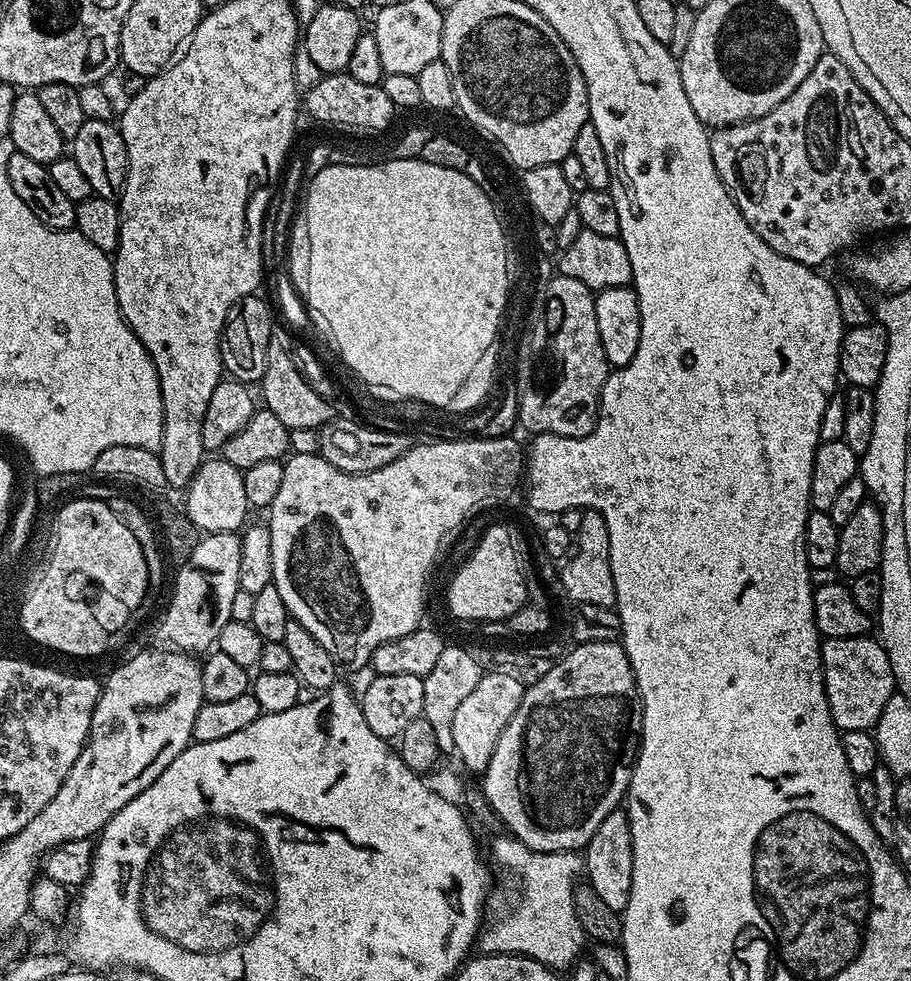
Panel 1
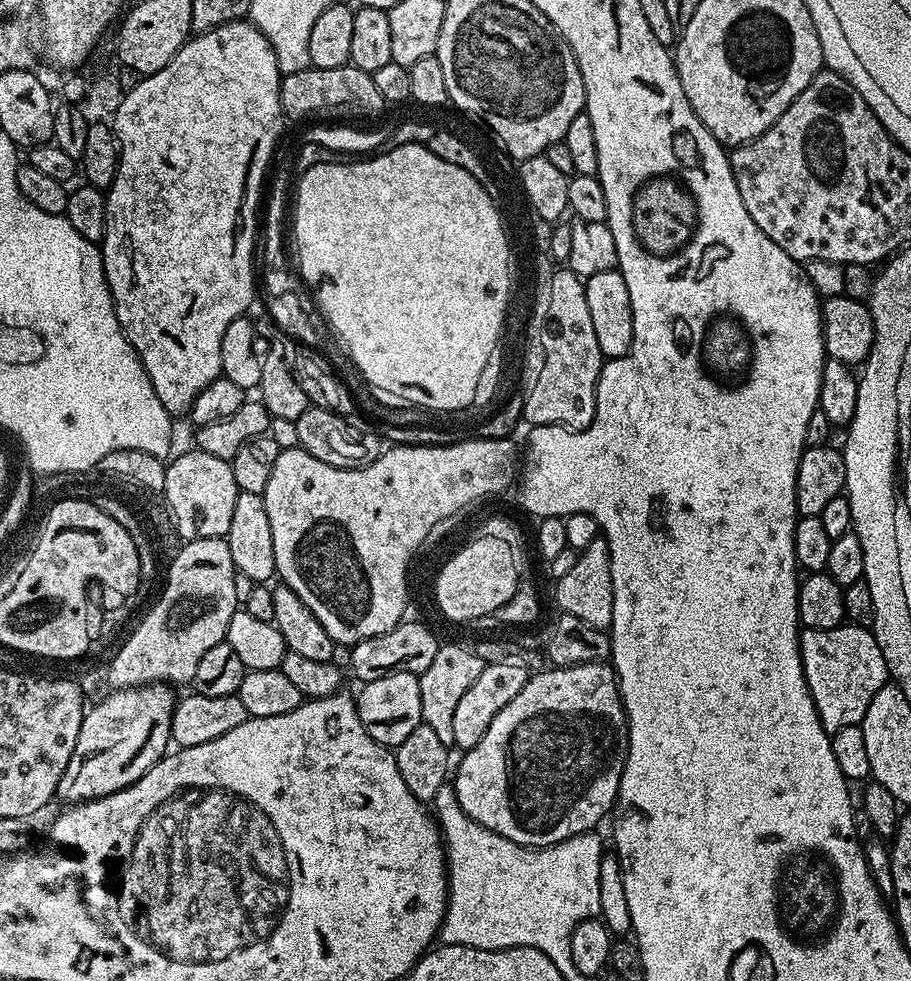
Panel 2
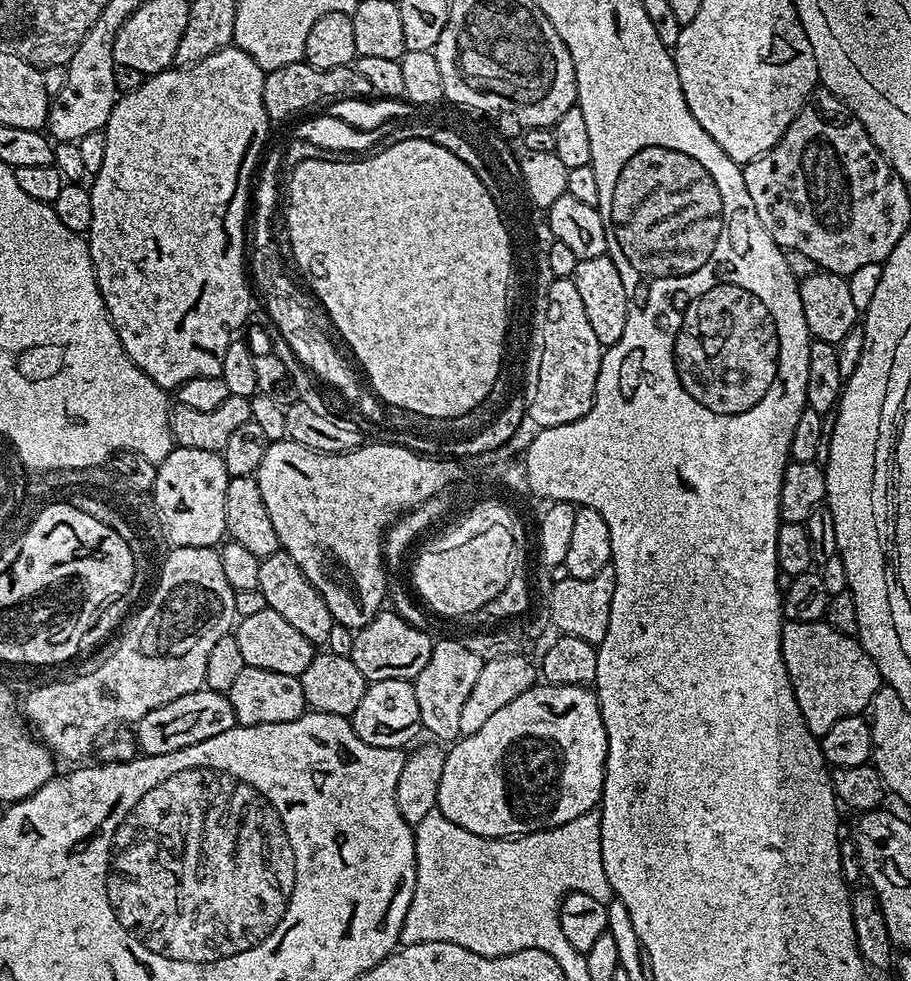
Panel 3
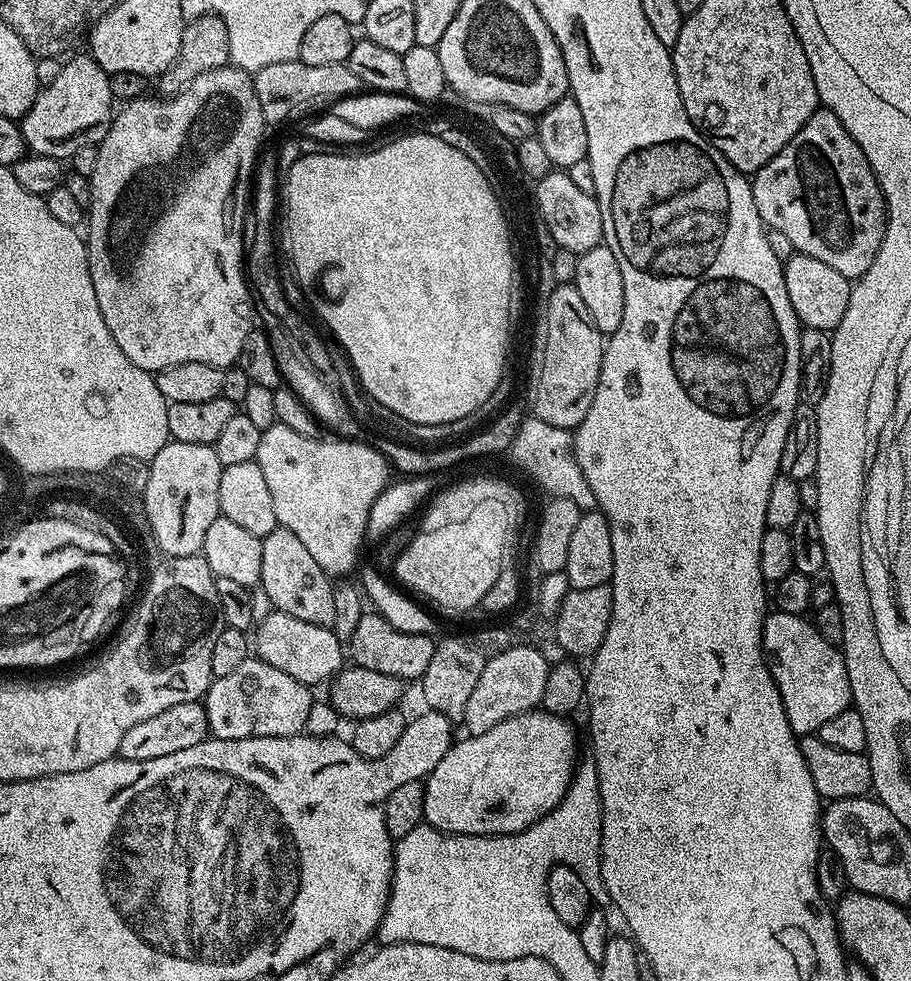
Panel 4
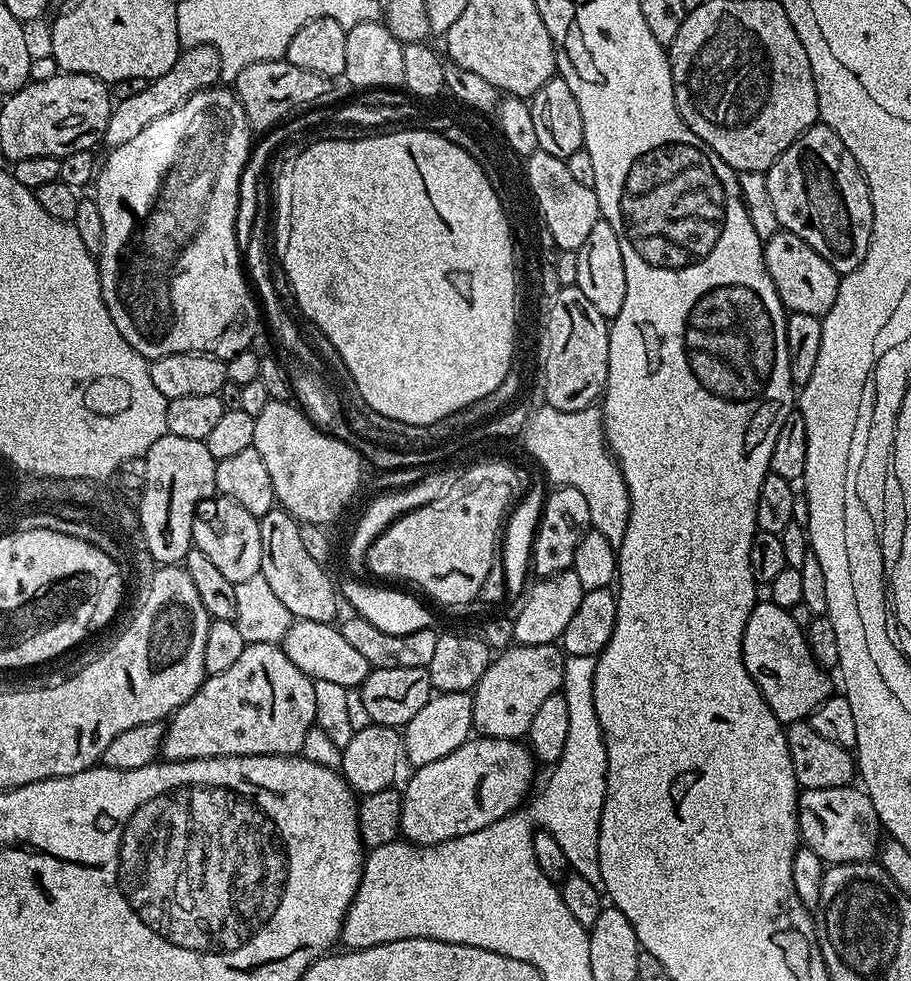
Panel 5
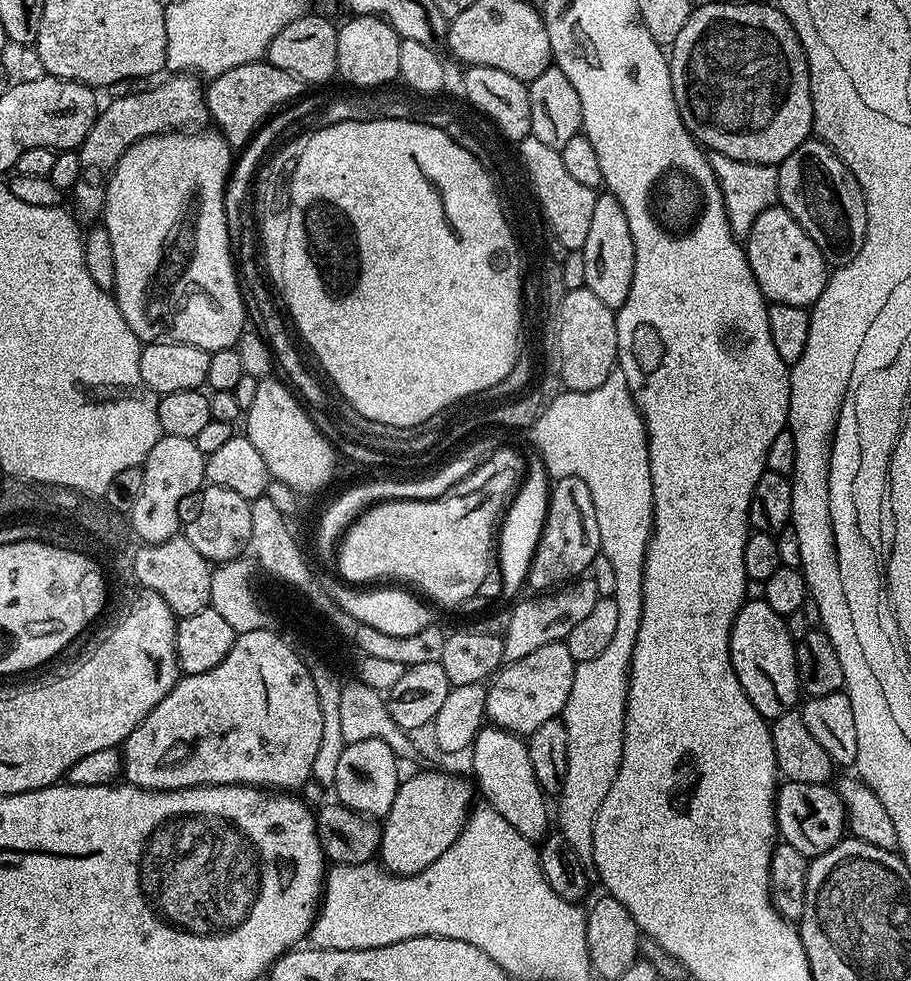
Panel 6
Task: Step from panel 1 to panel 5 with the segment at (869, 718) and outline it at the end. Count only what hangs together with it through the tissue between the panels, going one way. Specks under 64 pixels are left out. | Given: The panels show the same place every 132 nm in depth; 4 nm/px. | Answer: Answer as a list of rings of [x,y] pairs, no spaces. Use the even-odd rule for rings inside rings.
[[[762,602],[750,610],[750,618],[746,618],[746,630],[742,634],[742,658],[770,710],[774,710],[785,726],[807,720],[827,696],[833,695],[829,673],[820,667],[808,648],[805,629],[799,628],[791,611],[782,606]]]

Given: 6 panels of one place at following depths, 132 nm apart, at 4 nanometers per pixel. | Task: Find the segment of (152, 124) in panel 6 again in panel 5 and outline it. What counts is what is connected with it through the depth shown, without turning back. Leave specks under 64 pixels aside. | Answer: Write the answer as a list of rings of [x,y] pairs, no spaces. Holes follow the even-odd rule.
[[[199,44],[193,48],[184,48],[180,56],[156,80],[150,80],[146,90],[139,94],[133,94],[131,98],[115,101],[110,122],[104,131],[103,143],[109,149],[122,146],[122,142],[130,142],[130,138],[135,138],[141,130],[146,130],[154,118],[162,118],[162,114],[170,114],[182,102],[186,102],[196,92],[201,92],[207,88],[215,88],[221,83],[220,75],[222,74],[222,58],[218,58],[218,50],[209,44]]]

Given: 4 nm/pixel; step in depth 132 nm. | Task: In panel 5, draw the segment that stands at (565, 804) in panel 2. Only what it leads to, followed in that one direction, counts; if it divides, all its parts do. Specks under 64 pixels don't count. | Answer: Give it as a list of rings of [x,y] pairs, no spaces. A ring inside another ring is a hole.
[[[470,738],[458,750],[446,754],[446,758],[419,765],[408,785],[402,788],[403,839],[409,844],[441,844],[462,834],[474,834],[474,830],[506,818],[529,795],[532,764],[533,754],[523,743]]]

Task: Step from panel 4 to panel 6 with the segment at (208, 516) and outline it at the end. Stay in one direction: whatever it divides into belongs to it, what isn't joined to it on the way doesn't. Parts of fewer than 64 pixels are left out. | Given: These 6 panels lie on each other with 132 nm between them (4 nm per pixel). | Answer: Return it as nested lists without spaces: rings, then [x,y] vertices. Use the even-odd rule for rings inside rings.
[[[161,435],[160,441],[150,450],[143,462],[144,485],[138,502],[134,502],[130,513],[131,531],[141,536],[144,544],[160,544],[177,535],[182,528],[180,503],[188,495],[199,493],[205,487],[205,456],[198,450],[195,440]]]

